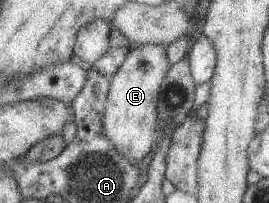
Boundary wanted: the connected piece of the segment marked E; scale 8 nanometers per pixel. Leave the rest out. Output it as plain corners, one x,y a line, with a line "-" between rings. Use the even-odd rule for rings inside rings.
155,44
132,45
125,65
112,77
113,83
104,121
106,134
131,163
139,164
155,149
159,130
158,95
170,65
166,47

